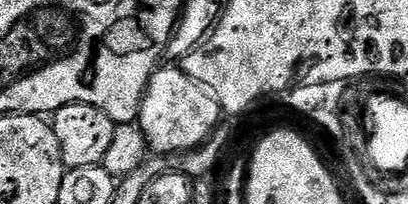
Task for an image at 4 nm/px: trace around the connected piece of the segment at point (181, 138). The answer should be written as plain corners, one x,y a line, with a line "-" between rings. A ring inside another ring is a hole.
179,67
173,69
158,68
149,81
145,94
145,103
139,114
141,134
145,136
150,150
157,155
184,155
191,149
199,149
212,137
218,125
223,121
223,110
216,97
204,85
188,77

